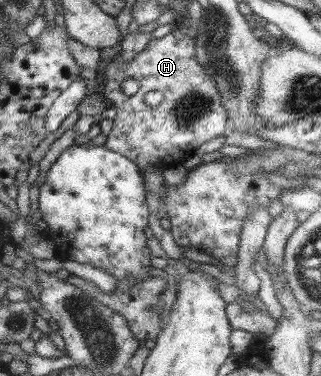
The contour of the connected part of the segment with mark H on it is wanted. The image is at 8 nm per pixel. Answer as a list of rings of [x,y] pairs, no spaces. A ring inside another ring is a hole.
[[[175,27],[169,35],[153,38],[129,63],[125,63],[119,54],[105,65],[101,97],[107,105],[115,107],[117,115],[104,146],[133,161],[143,177],[144,167],[164,170],[178,166],[200,145],[225,133],[227,112],[215,82],[197,62],[195,45],[194,38]],[[128,78],[139,83],[139,89],[132,97],[122,95],[121,85]],[[150,91],[161,91],[164,96],[164,100],[152,108],[145,104],[145,95]]]

